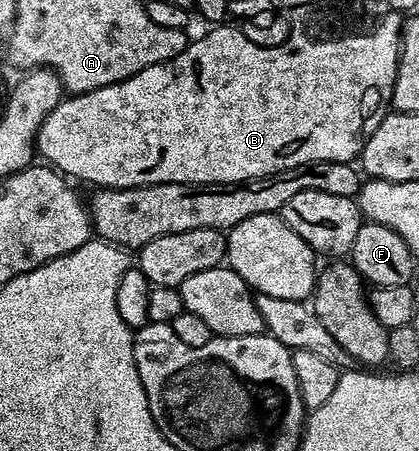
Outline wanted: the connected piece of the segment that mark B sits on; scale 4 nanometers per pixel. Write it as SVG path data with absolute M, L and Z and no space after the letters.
M221 24L210 34L205 34L202 38L194 37L189 45L185 47L183 52L179 52L179 56L175 56L166 62L155 64L151 68L143 68L143 72L139 72L135 76L131 76L122 82L115 84L107 84L107 88L95 88L95 92L87 92L86 94L74 94L65 96L58 101L57 106L43 120L43 124L37 129L37 137L35 139L35 150L38 155L41 154L46 163L52 166L54 170L68 176L70 179L82 178L85 182L90 182L93 188L108 188L111 190L126 190L127 188L135 188L136 186L154 186L155 184L163 184L164 182L174 182L175 184L191 184L192 186L228 186L234 182L250 182L253 178L266 178L272 174L283 172L287 168L295 168L299 164L311 164L312 162L347 162L352 163L354 159L360 155L362 148L367 144L367 140L375 132L375 128L379 128L379 124L385 119L386 114L390 113L391 107L391 88L395 84L395 72L397 71L397 60L399 51L393 46L393 42L381 42L381 34L377 34L377 38L353 38L353 42L333 42L333 46L313 46L313 42L308 42L304 32L297 32L286 40L282 46L256 46L247 35L244 34L244 29L238 28L233 24Z

